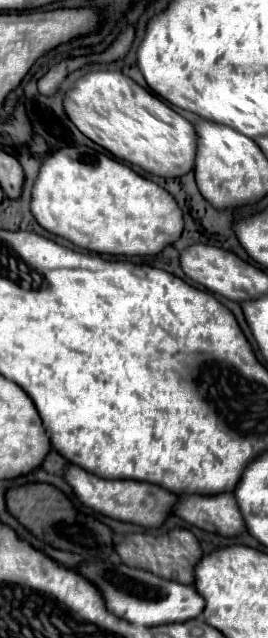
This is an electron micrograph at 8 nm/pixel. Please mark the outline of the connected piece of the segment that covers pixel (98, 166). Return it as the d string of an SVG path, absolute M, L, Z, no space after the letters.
M86 146L58 150L46 158L32 190L32 214L48 232L108 256L156 256L184 230L184 214L164 188Z

